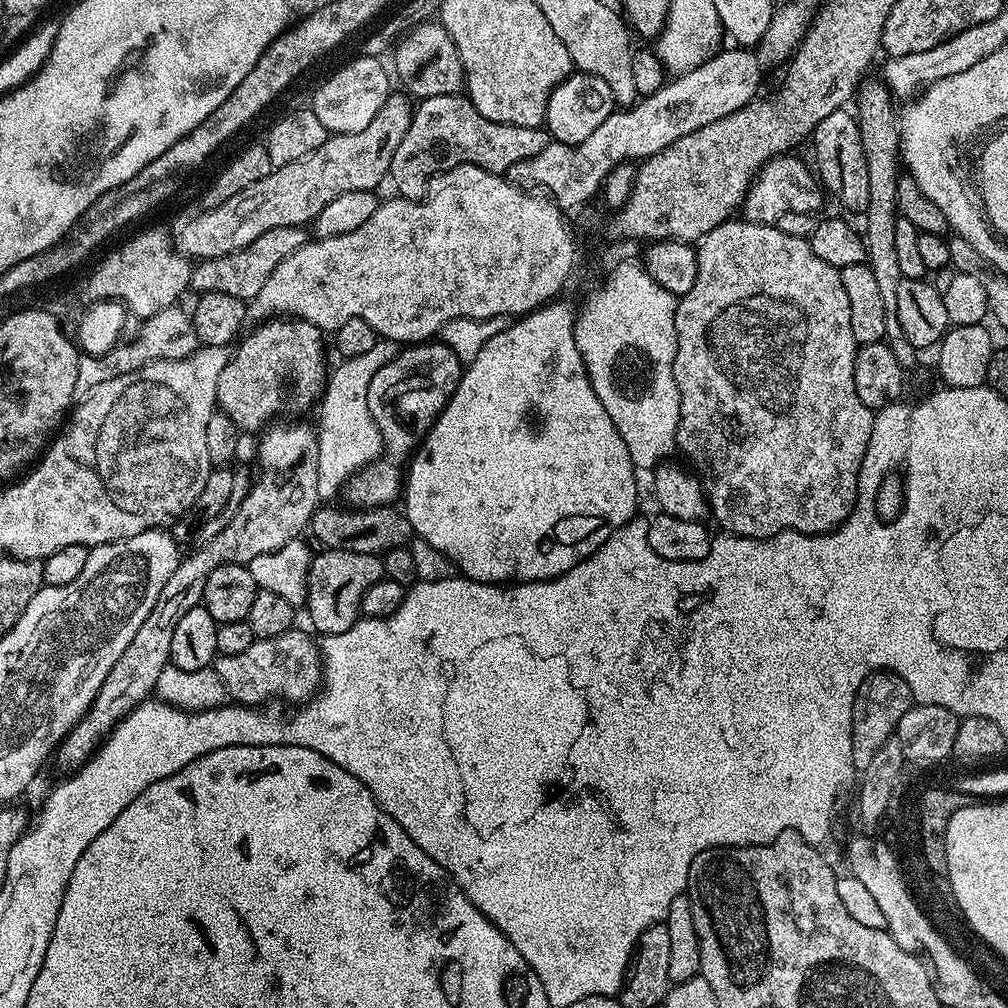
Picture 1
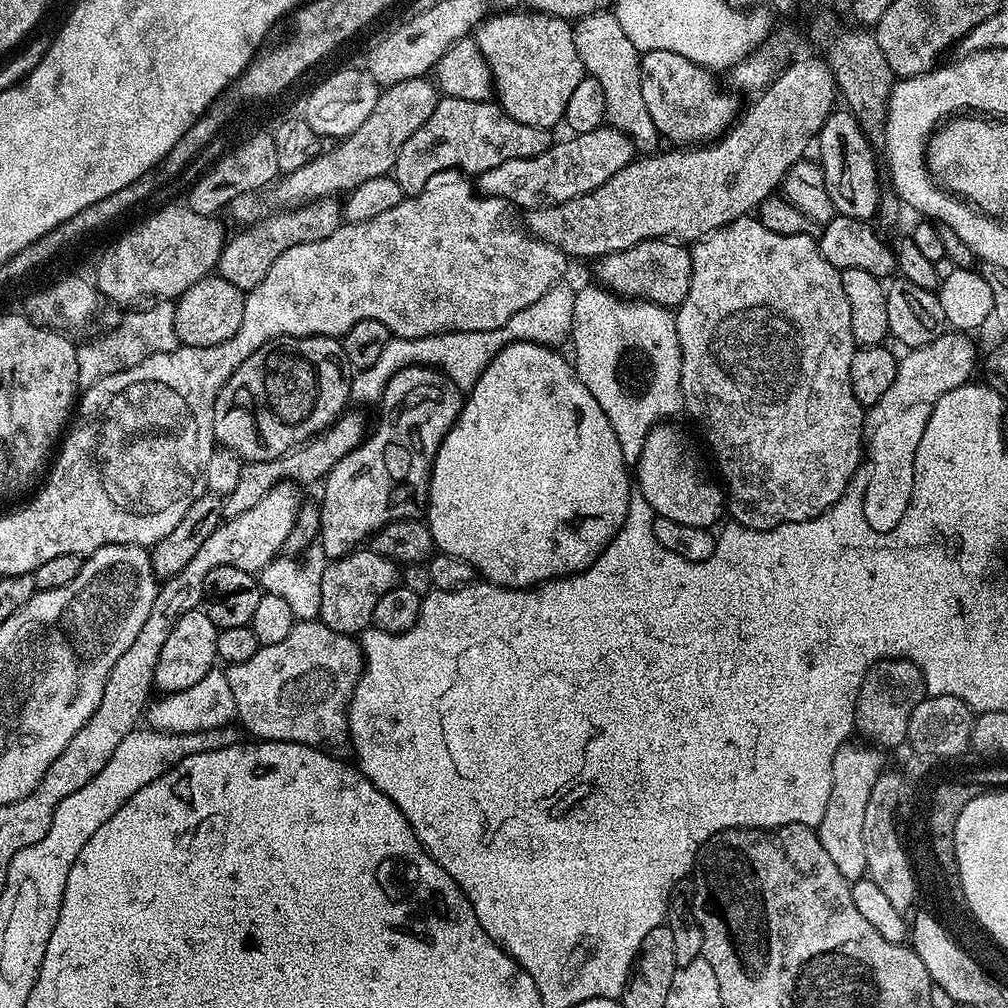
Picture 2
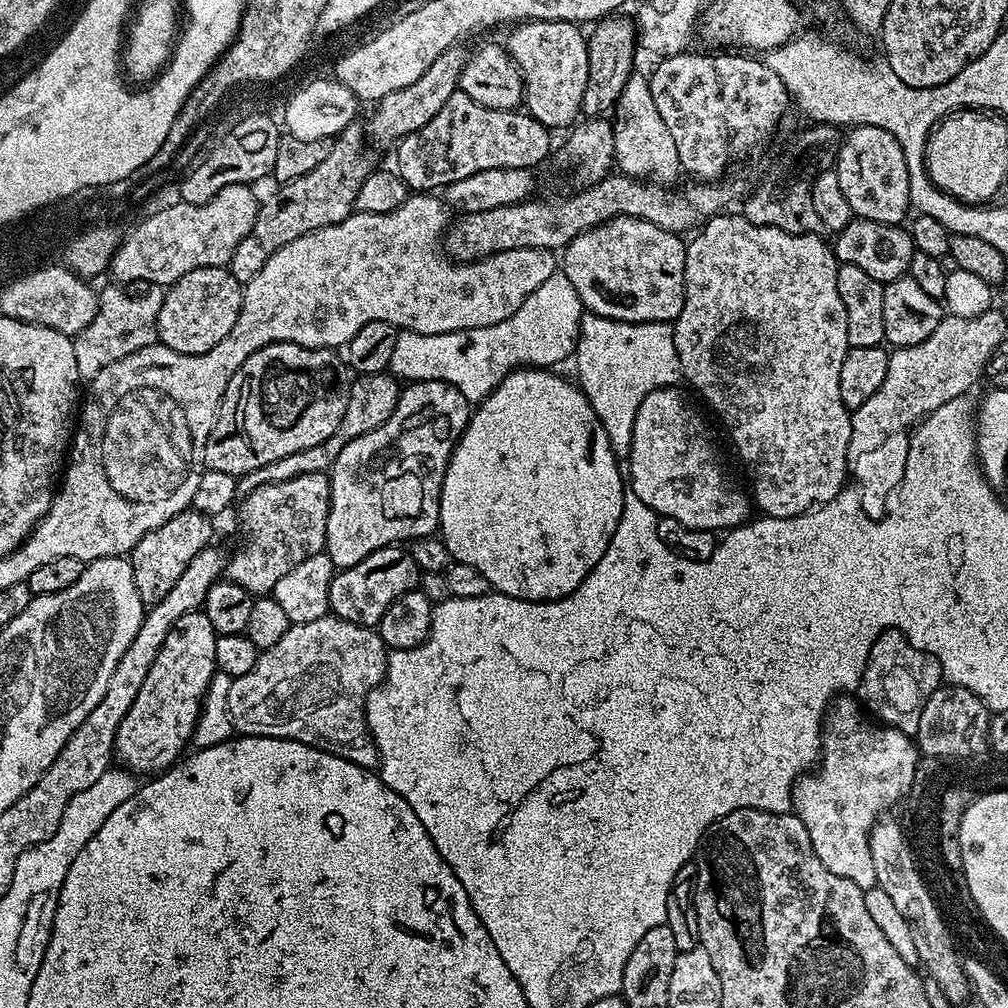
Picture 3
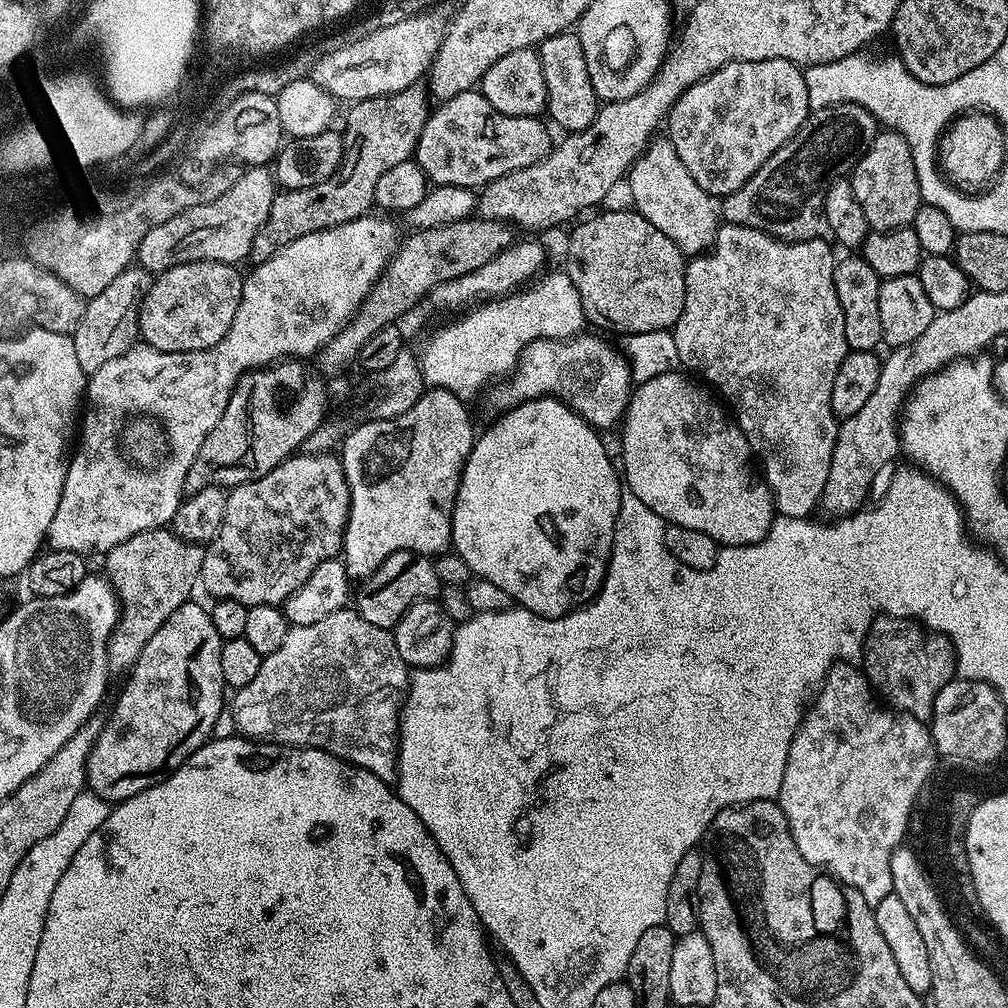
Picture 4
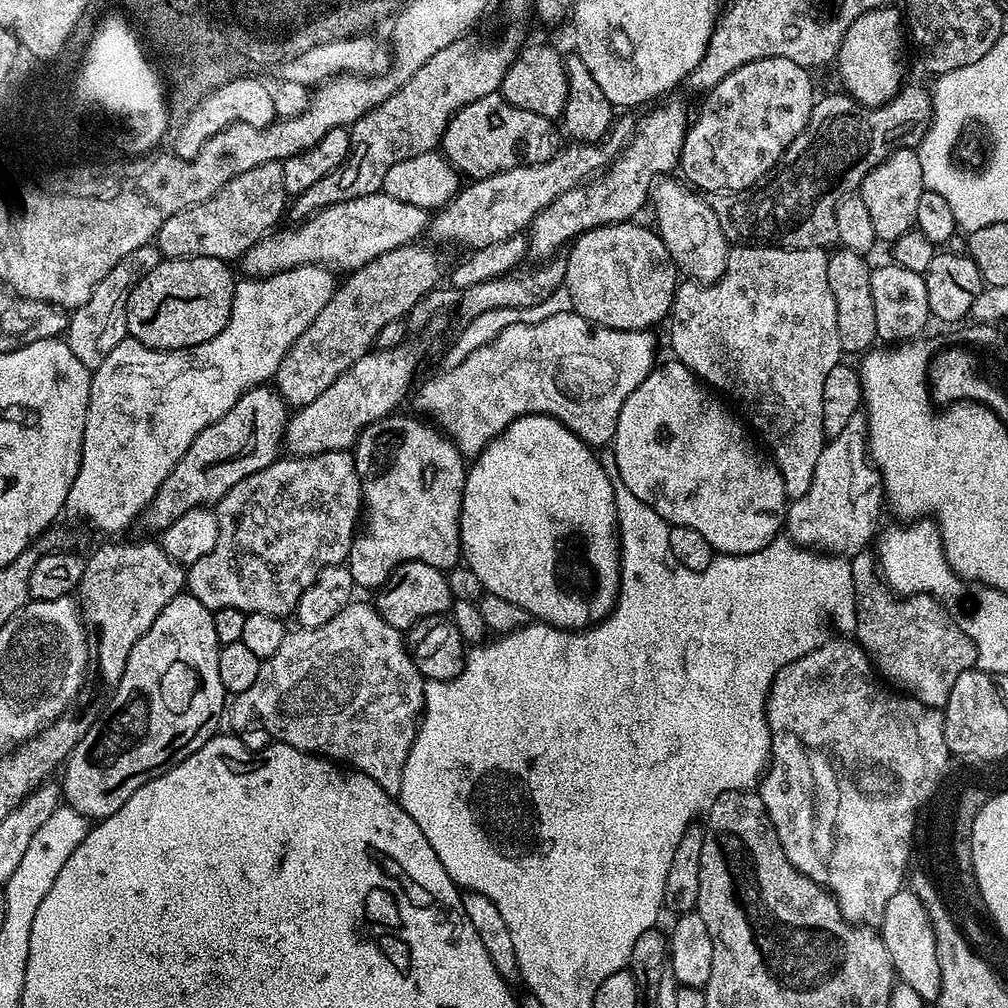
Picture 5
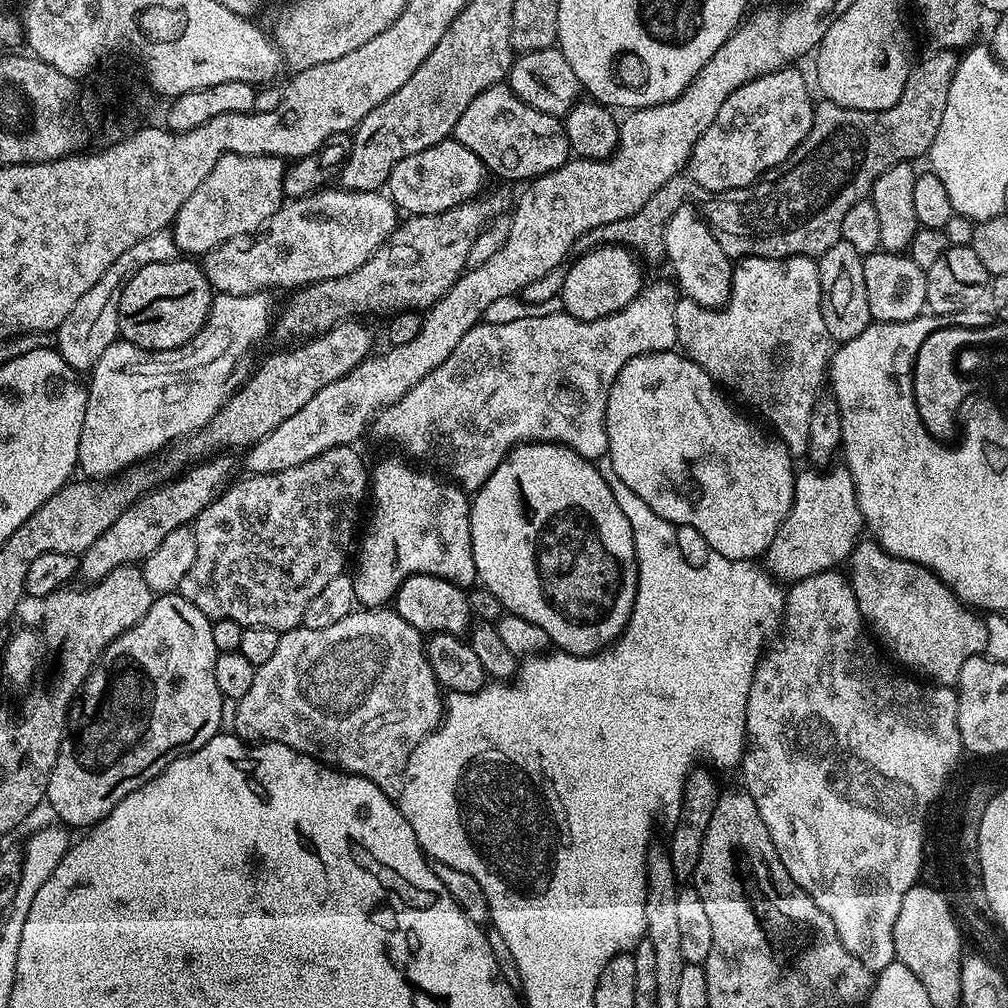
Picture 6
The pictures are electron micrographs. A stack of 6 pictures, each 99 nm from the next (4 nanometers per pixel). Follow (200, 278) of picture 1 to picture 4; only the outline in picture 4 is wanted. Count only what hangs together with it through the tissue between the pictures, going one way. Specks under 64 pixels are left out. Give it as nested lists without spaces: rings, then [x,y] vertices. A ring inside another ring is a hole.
[[[413,86],[389,96],[375,96],[369,100],[355,101],[349,107],[352,109],[348,112],[348,121],[345,122],[344,128],[342,127],[344,161],[340,163],[340,169],[334,176],[326,178],[326,182],[318,186],[310,186],[310,190],[277,191],[274,202],[270,206],[270,214],[266,214],[266,222],[262,222],[262,230],[254,234],[251,263],[257,265],[266,262],[266,258],[274,258],[274,254],[278,254],[282,246],[294,242],[294,238],[302,238],[311,232],[333,228],[356,220],[359,216],[369,215],[374,208],[374,186],[378,186],[378,178],[382,178],[386,170],[398,166],[398,162],[413,159],[418,146],[418,138],[430,115],[428,104],[430,105],[429,93],[420,86]]]

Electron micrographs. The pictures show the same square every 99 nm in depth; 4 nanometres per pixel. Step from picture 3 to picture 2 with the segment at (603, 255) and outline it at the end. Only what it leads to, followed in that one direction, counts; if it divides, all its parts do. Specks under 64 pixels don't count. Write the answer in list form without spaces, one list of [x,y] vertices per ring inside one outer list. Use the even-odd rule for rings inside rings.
[[[671,238],[644,240],[621,252],[599,257],[596,276],[601,285],[618,296],[648,300],[663,308],[675,309],[686,298],[692,277],[692,253]]]

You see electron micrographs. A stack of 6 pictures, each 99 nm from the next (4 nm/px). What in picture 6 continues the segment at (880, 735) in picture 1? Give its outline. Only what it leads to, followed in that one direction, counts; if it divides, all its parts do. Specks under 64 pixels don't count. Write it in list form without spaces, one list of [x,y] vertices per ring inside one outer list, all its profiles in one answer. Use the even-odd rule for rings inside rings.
[[[862,538],[856,543],[851,556],[846,561],[847,568],[846,576],[854,590],[854,598],[858,602],[858,610],[862,614],[865,625],[881,641],[884,639],[888,643],[887,651],[889,653],[892,651],[896,655],[895,663],[905,664],[905,666],[900,666],[907,669],[909,673],[934,684],[955,686],[962,674],[962,666],[966,658],[979,656],[989,647],[989,625],[987,623],[984,625],[975,616],[977,613],[966,607],[964,601],[959,600],[952,593],[952,589],[928,568],[897,556],[891,556],[881,544],[877,544],[872,538]]]

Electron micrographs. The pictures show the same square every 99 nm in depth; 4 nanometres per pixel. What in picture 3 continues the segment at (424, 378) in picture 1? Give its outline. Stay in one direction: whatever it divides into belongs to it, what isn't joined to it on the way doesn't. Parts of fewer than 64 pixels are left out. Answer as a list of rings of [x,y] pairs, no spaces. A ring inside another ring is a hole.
[[[417,380],[401,391],[398,406],[386,423],[342,446],[342,454],[330,469],[332,498],[324,543],[336,569],[354,566],[374,550],[421,540],[439,529],[442,482],[469,415],[470,401],[457,388],[437,380]]]

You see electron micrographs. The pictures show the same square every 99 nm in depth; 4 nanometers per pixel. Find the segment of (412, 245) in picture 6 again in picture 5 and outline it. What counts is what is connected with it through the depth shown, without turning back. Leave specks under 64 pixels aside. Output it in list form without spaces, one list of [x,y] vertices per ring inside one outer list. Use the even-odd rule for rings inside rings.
[[[631,115],[621,116],[624,117],[621,120],[619,117],[608,134],[596,144],[572,142],[565,152],[564,149],[557,151],[556,155],[541,164],[527,164],[465,183],[452,201],[435,213],[430,224],[430,236],[444,244],[465,244],[468,250],[475,250],[521,235],[534,217],[554,202],[554,198],[603,172],[620,155],[637,125],[635,119],[628,117]]]

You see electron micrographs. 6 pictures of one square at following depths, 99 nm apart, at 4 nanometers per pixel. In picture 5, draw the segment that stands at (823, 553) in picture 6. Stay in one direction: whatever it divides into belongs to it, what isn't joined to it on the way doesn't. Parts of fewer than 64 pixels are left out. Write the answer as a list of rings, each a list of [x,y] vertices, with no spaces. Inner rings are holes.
[[[858,414],[850,418],[850,423],[842,430],[842,434],[831,437],[825,443],[822,455],[818,458],[818,466],[814,468],[814,482],[810,482],[810,490],[806,490],[802,498],[791,501],[786,512],[787,539],[793,540],[802,548],[823,550],[845,558],[857,556],[873,543],[878,532],[876,523],[880,520],[880,507],[883,509],[885,504],[884,482],[868,455],[868,422],[863,415]]]

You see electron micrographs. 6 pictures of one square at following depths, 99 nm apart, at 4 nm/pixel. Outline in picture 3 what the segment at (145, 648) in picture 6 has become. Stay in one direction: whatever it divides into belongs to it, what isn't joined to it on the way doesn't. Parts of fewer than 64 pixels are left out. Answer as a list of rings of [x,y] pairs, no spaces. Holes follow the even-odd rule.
[[[203,610],[182,614],[182,618],[174,622],[170,634],[166,634],[166,642],[162,642],[162,650],[158,650],[158,658],[154,658],[154,666],[150,666],[150,674],[146,674],[146,682],[142,682],[142,690],[138,690],[138,698],[134,698],[134,706],[126,710],[126,718],[122,718],[122,726],[118,726],[116,731],[114,756],[127,771],[159,774],[181,759],[183,748],[189,747],[193,739],[205,696],[214,684],[212,676],[217,675],[214,658],[216,638],[214,626],[210,626],[210,618],[206,618]]]

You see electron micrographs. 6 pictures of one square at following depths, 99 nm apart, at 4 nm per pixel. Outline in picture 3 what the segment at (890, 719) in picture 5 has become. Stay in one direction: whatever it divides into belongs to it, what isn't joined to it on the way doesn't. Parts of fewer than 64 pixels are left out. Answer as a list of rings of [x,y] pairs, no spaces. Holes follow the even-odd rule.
[[[841,694],[832,701],[822,721],[818,767],[801,776],[792,789],[795,815],[799,816],[802,826],[806,826],[814,854],[822,858],[822,866],[826,866],[830,874],[838,878],[850,878],[854,886],[865,890],[876,887],[874,858],[870,858],[868,845],[872,827],[889,809],[904,800],[921,763],[922,753],[913,737],[883,723],[873,722],[851,695]]]

